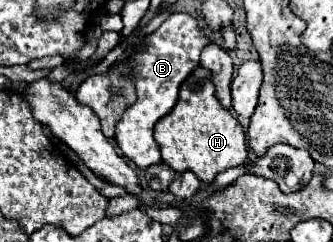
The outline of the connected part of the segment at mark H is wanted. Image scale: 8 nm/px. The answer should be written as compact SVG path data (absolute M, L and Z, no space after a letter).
M197 67L191 77L181 85L179 101L171 113L155 125L155 141L161 147L163 161L175 171L191 171L199 177L201 183L213 183L215 177L237 165L245 165L247 161L247 141L241 125L225 111L215 97L215 87L211 83L211 73L203 67Z

